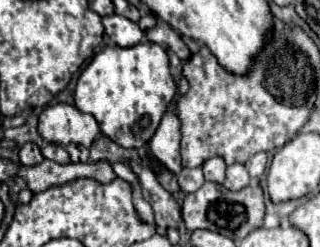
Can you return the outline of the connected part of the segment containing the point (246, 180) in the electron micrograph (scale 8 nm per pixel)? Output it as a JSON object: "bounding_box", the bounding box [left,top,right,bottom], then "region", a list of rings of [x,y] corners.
{"bounding_box":[222,163,252,191],"region":[[[236,163],[236,165],[230,165],[226,169],[226,181],[222,185],[226,189],[230,189],[230,191],[240,191],[242,187],[248,187],[250,183],[252,183],[252,179],[250,179],[246,167],[240,165],[240,163]]]}

